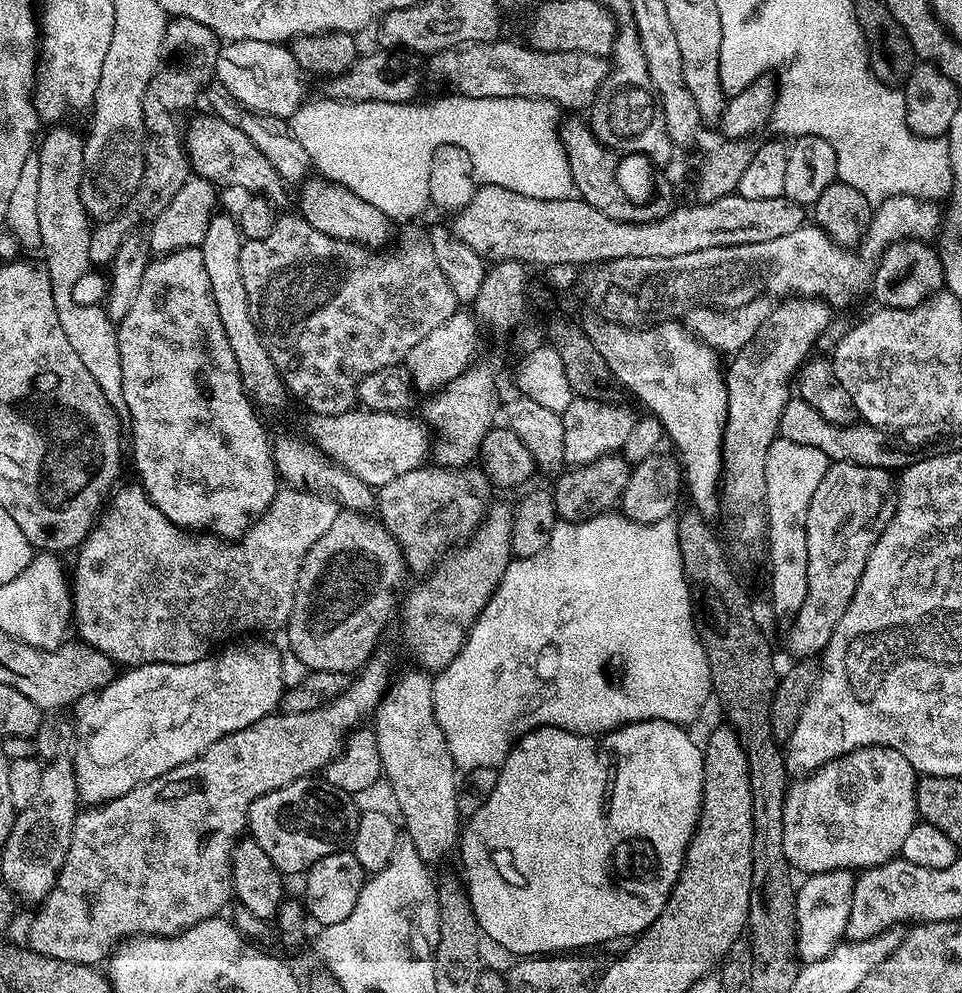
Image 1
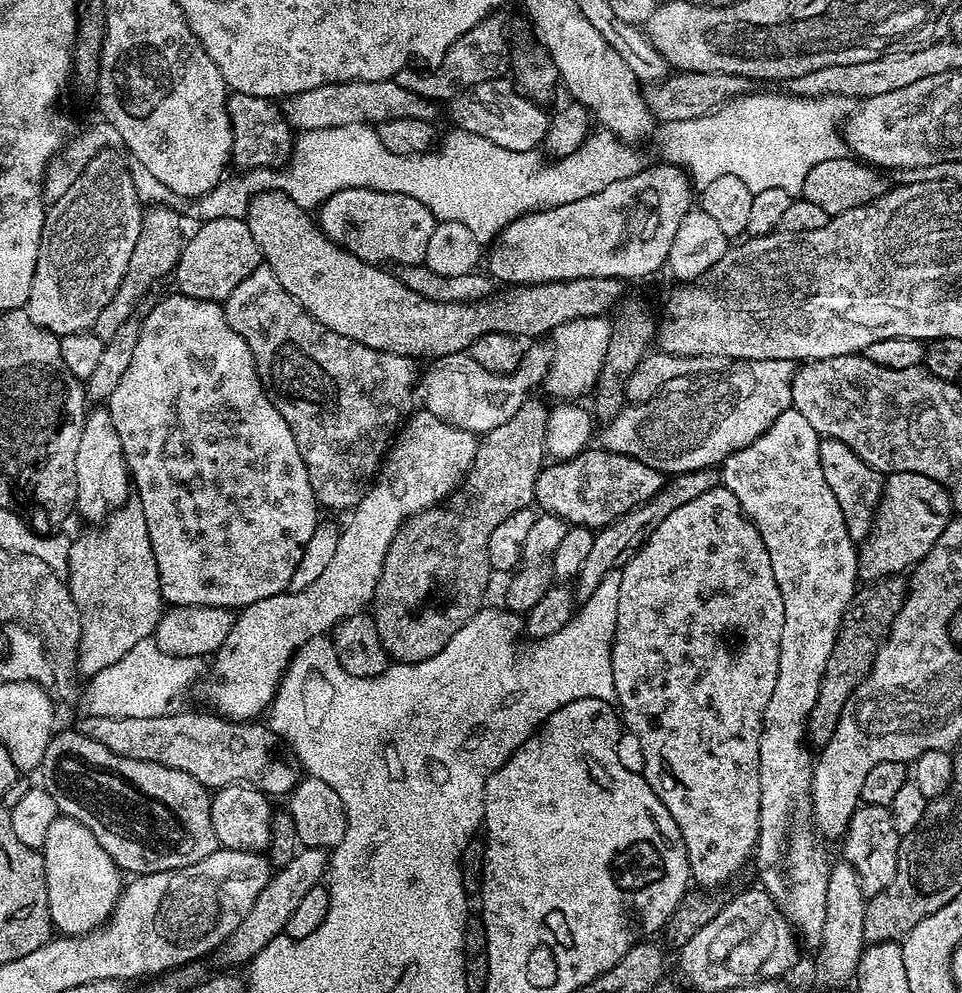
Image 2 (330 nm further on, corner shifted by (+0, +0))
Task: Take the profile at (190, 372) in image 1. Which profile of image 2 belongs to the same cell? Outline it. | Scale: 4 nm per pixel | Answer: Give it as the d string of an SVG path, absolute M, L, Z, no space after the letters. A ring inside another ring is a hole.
M171 295L158 301L149 310L148 317L140 320L134 358L130 358L126 374L122 374L118 386L114 386L114 390L108 395L106 407L110 418L114 418L114 430L118 430L122 438L122 450L128 463L131 483L134 485L134 496L139 500L142 514L146 518L150 546L153 548L158 568L161 597L165 605L177 608L200 606L239 610L254 602L262 602L262 598L289 591L294 570L298 570L298 562L302 562L302 550L306 550L306 542L310 542L310 534L314 534L318 523L316 495L310 486L306 462L302 462L302 454L298 454L298 442L286 418L278 414L278 410L265 394L256 373L256 363L250 354L250 346L246 346L242 334L236 333L234 326L226 322L223 307L214 300Z

